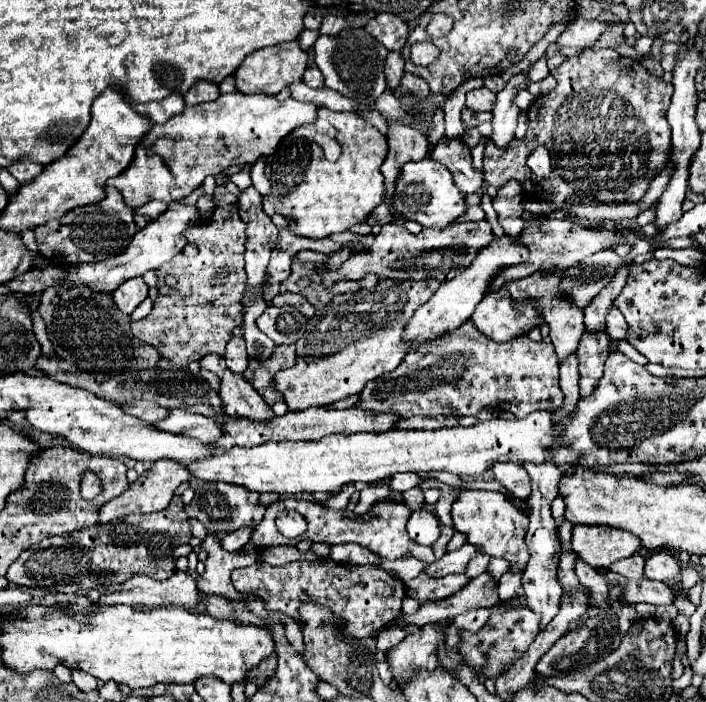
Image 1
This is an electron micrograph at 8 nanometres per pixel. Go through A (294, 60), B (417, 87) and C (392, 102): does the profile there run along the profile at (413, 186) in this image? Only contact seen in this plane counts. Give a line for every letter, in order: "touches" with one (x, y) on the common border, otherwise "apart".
A: apart
B: apart
C: apart

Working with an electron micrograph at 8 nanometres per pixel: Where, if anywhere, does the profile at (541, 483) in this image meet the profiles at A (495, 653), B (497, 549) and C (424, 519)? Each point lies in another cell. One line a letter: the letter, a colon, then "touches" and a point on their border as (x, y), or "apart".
A: touches (535, 615)
B: touches (526, 541)
C: apart

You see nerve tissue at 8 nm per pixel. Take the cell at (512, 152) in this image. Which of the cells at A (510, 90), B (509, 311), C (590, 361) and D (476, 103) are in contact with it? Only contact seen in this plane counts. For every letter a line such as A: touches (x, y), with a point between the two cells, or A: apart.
A: touches (499, 146)
B: apart
C: apart
D: apart

